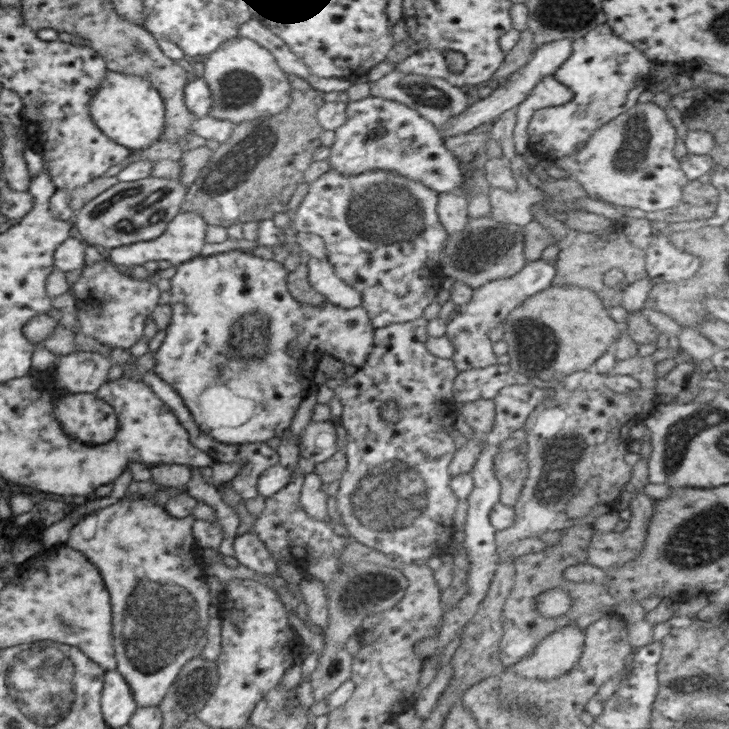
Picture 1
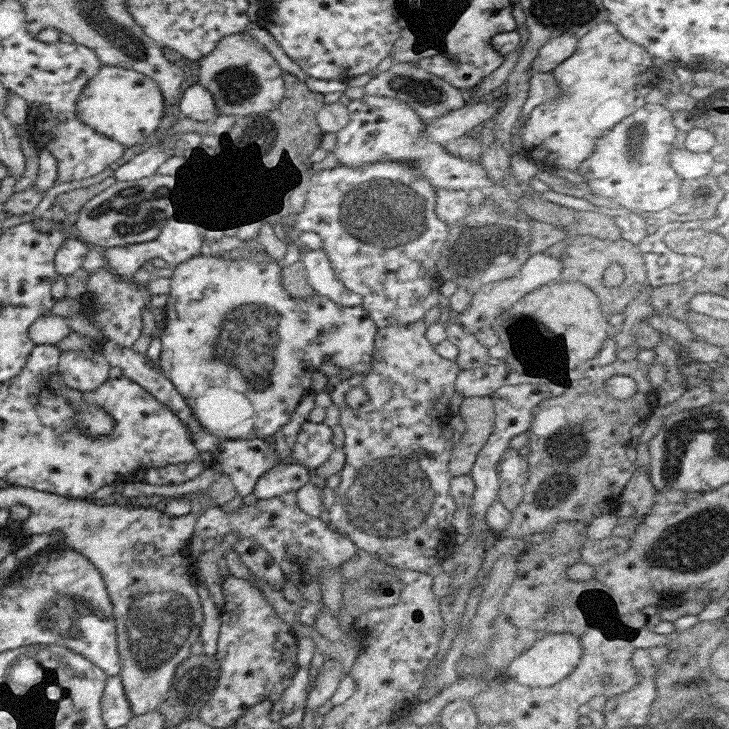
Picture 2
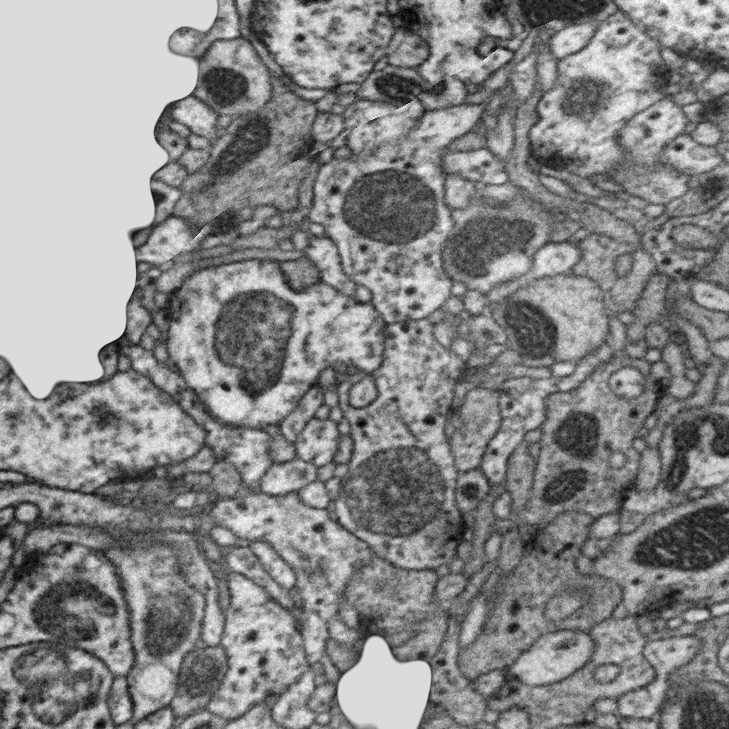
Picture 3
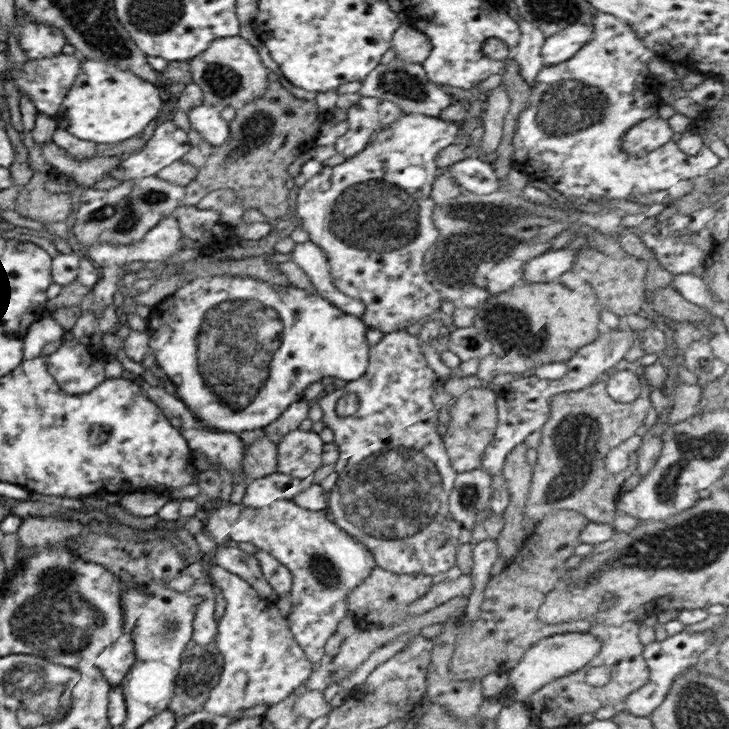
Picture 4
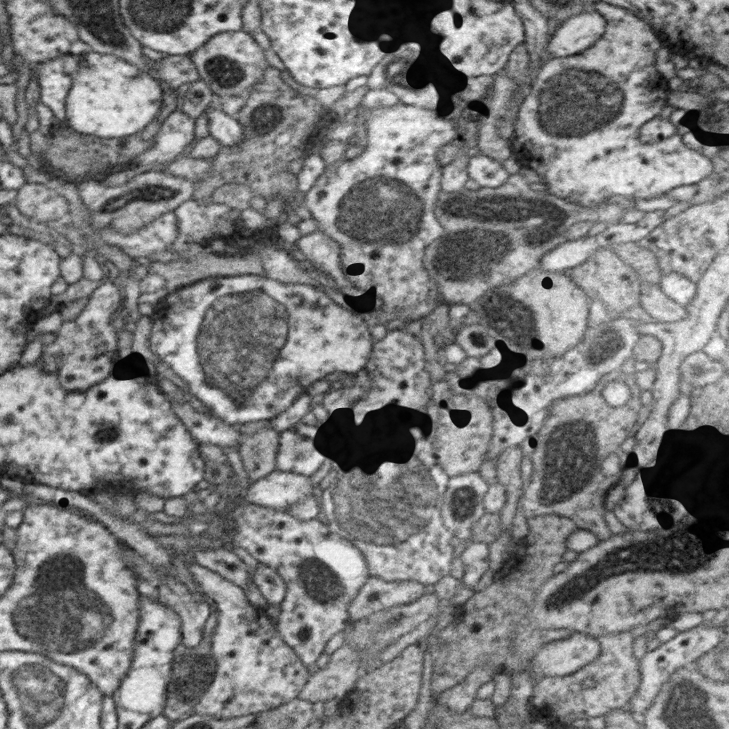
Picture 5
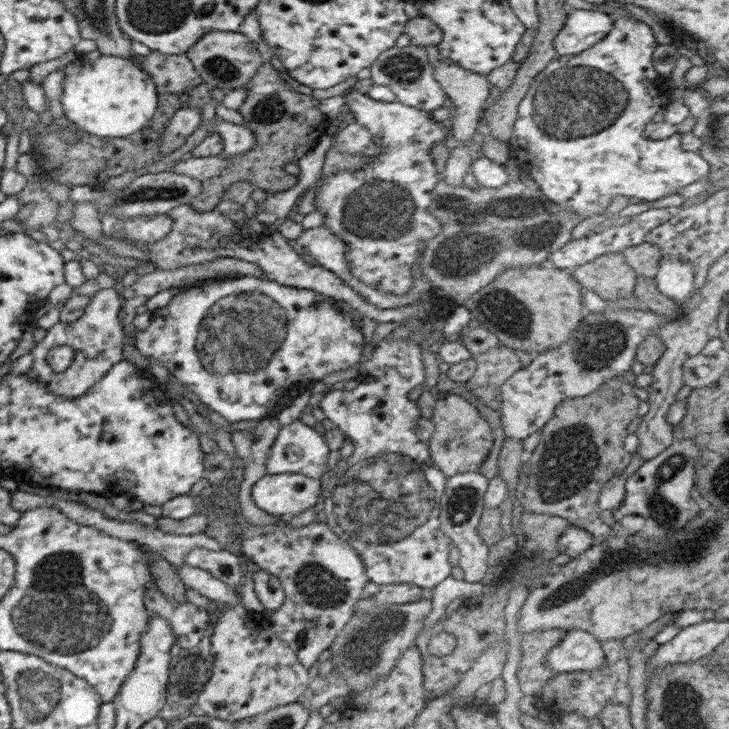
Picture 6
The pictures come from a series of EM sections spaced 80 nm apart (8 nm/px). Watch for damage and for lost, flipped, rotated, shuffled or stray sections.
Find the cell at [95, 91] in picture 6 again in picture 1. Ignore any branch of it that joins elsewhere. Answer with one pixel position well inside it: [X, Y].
[130, 111]

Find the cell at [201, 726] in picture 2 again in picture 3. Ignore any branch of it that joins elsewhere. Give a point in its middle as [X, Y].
[204, 726]

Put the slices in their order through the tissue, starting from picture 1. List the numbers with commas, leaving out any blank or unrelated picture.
1, 2, 3, 4, 5, 6

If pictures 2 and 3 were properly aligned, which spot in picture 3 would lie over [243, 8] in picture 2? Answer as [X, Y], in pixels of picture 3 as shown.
[235, 14]

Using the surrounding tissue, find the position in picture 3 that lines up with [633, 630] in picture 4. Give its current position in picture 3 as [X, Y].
[635, 629]

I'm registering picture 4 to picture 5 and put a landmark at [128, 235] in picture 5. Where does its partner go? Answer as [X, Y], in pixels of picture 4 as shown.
[122, 240]

